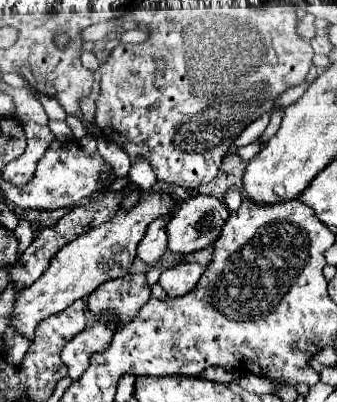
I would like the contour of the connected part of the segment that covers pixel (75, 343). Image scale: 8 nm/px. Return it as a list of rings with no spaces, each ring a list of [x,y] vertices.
[[[103,314],[91,328],[85,328],[77,336],[73,336],[65,348],[61,350],[61,360],[69,370],[71,380],[79,380],[79,376],[87,370],[87,364],[93,354],[105,352],[111,346],[111,336],[117,330],[117,318],[111,314]]]

